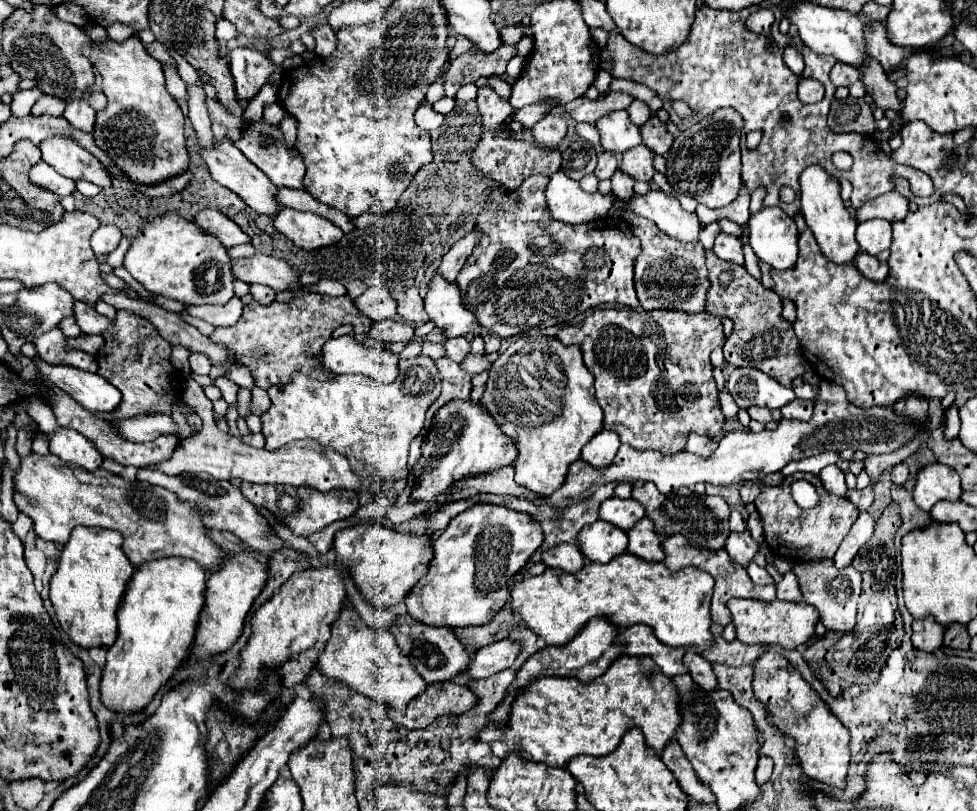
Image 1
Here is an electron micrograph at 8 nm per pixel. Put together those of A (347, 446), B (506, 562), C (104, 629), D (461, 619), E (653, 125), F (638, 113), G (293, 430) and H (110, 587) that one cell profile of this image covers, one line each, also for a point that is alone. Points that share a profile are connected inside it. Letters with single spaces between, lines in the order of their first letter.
A G
B D
C H
E
F

